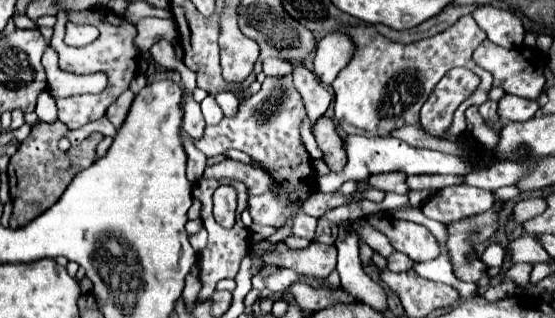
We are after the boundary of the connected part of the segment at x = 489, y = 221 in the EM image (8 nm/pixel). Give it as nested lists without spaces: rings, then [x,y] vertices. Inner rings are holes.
[[[495,199],[493,207],[485,213],[449,223],[447,251],[457,279],[477,283],[487,275],[487,265],[479,257],[475,257],[475,245],[490,240],[495,235],[495,231],[499,229],[499,213],[503,205],[505,201]]]

